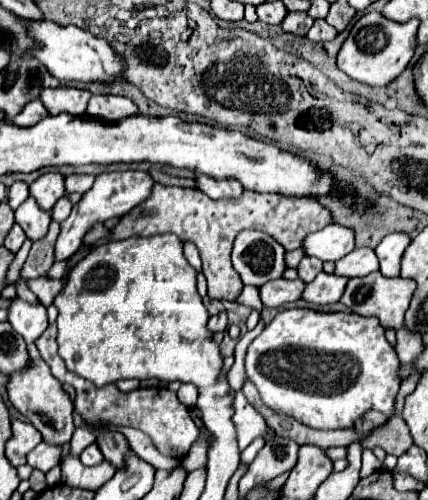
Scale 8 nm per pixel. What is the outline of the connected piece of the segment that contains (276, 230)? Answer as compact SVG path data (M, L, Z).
M156 183L154 195L134 207L134 211L126 213L120 223L112 229L112 237L108 241L128 239L132 235L150 237L172 231L182 241L192 241L202 257L202 271L208 281L208 295L212 299L236 301L244 283L240 275L234 271L230 261L230 251L234 239L240 231L256 229L274 237L286 251L298 249L306 235L324 229L332 223L332 213L314 197L288 197L280 193L252 193L246 191L242 199L236 201L214 201L200 189L184 189L184 187L166 187Z

